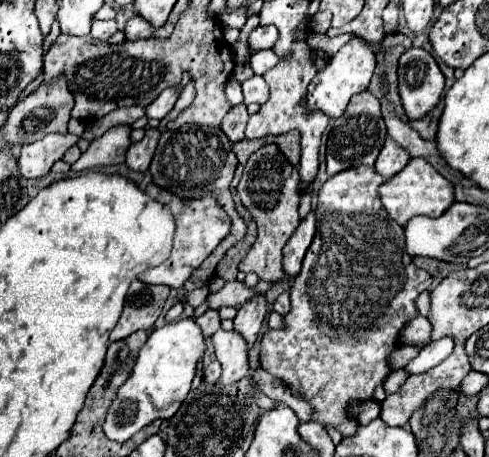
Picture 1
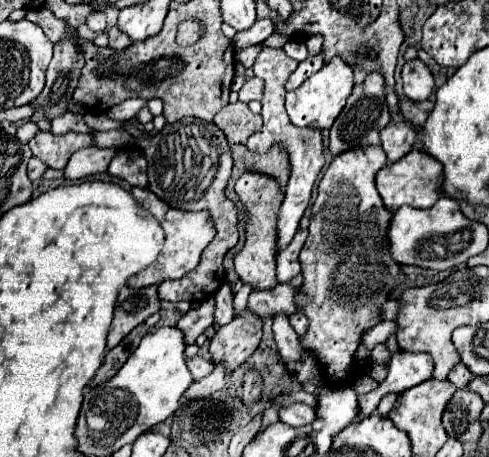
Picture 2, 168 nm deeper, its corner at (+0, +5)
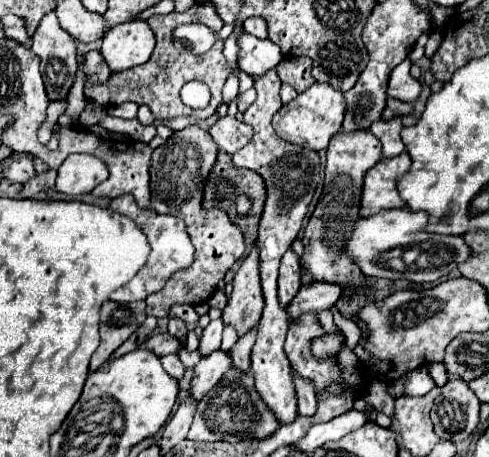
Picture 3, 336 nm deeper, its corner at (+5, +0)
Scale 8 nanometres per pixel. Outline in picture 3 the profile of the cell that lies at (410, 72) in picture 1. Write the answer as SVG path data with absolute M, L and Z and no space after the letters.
M405 59L401 65L397 65L389 77L389 87L387 87L387 95L399 101L407 101L413 103L419 99L421 95L421 83L417 79L413 79L409 75L409 59Z

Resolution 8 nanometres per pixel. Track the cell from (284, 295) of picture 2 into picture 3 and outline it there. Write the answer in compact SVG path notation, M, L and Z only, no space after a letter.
M331 283L303 285L297 291L297 295L293 297L293 301L285 307L285 311L287 311L289 319L295 321L303 313L319 313L319 311L333 307L339 297L341 297L339 285L331 285Z

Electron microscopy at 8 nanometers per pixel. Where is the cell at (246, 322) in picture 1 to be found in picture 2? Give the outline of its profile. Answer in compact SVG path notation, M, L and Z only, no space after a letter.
M246 312L238 320L232 320L230 324L220 326L220 330L214 334L214 338L210 340L212 362L224 364L226 372L234 372L240 364L244 364L252 356L252 352L260 344L260 338L262 338L262 320L258 316L254 316L254 312Z

